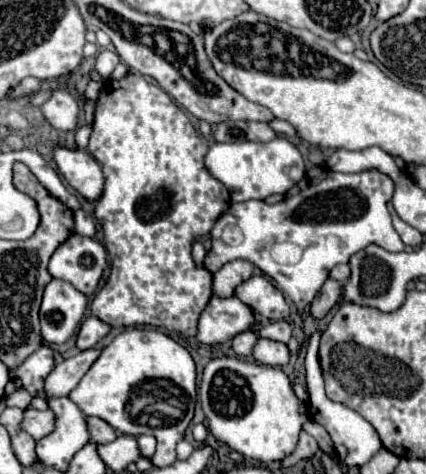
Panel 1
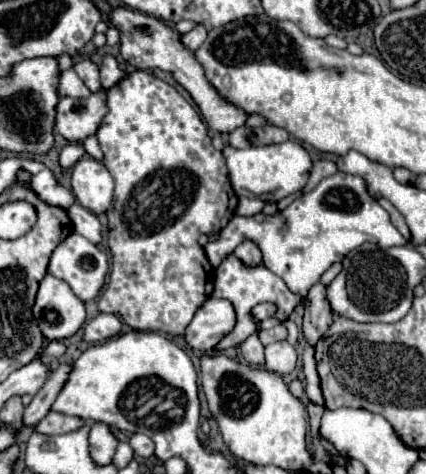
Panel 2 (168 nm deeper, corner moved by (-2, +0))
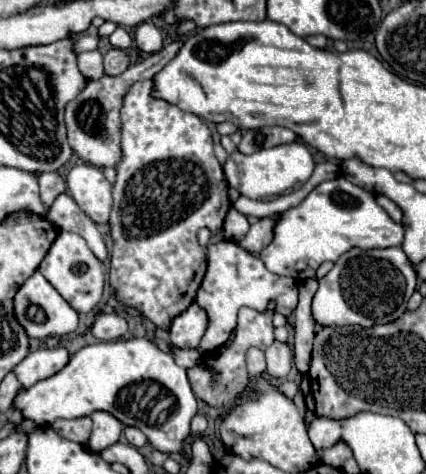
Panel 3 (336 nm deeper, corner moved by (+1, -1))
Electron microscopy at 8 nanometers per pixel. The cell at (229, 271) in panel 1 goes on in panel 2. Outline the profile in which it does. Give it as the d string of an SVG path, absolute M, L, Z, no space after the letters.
M243 242L233 252L245 266L259 266L261 264L261 252L253 242Z

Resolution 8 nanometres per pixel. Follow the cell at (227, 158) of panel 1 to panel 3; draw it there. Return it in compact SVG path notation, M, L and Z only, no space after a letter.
M300 141L286 143L280 147L270 147L264 151L256 151L252 155L242 155L240 151L234 151L228 155L228 161L224 165L226 181L236 187L242 195L258 201L266 201L270 197L276 197L284 193L290 187L296 187L300 183L306 183L314 171L314 161L308 151L308 147Z

